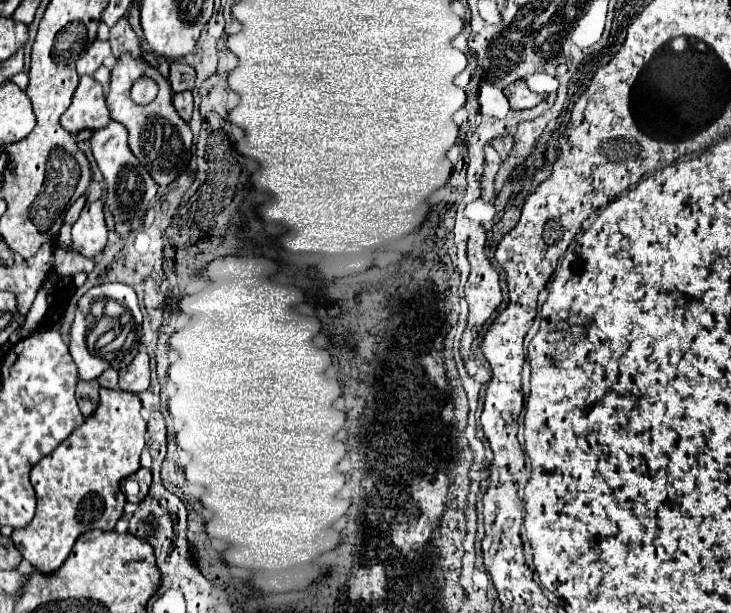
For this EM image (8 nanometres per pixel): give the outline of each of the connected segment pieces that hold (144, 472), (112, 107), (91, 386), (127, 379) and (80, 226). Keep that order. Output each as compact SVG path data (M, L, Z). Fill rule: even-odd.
M140 469L140 471L136 471L134 475L132 475L132 479L140 485L140 493L136 495L136 497L130 497L130 501L132 503L140 503L146 495L148 495L148 489L150 489L150 483L152 483L152 473L150 473L150 469Z
M122 55L112 69L112 81L108 89L108 111L110 119L118 121L128 131L128 147L138 157L138 161L146 167L158 187L168 187L178 175L184 173L184 167L190 163L190 147L192 147L192 131L186 121L180 119L172 105L170 83L158 73L158 69L148 67L144 61L136 61L130 55ZM142 77L152 77L158 83L158 95L150 105L138 105L130 97L132 85Z
M78 381L78 387L76 387L76 401L78 401L78 407L82 411L84 417L90 417L92 411L98 409L98 403L100 403L100 383L98 381Z
M142 351L136 355L132 365L122 369L120 375L120 389L122 391L132 391L132 393L142 393L150 387L150 367L148 367L148 355Z
M94 201L86 203L80 219L72 225L72 247L80 255L88 259L98 259L106 247L108 239L108 229L104 223L104 213L102 213L104 203Z

